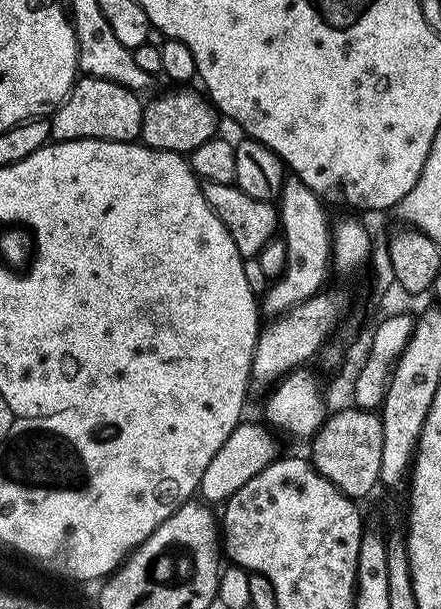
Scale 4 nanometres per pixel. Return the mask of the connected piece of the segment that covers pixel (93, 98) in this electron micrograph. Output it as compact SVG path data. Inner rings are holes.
M80 77L75 89L56 109L50 119L51 136L55 142L129 142L138 143L143 137L143 111L145 102L136 91L121 88L109 80Z

